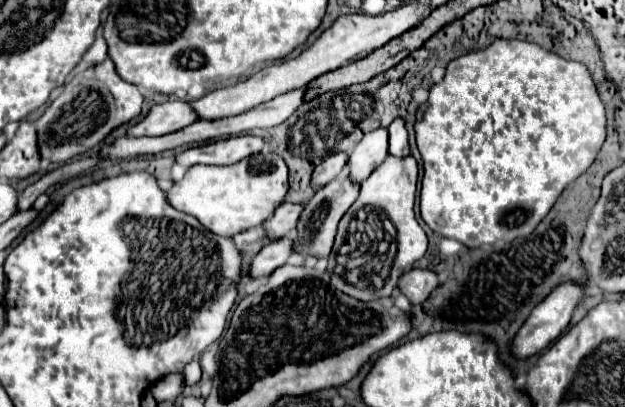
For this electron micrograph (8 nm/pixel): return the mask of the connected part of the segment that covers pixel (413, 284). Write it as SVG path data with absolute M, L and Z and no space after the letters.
M411 269L399 279L399 289L411 301L411 305L425 303L439 285L437 275L429 269Z

